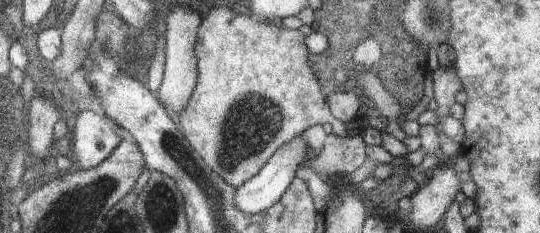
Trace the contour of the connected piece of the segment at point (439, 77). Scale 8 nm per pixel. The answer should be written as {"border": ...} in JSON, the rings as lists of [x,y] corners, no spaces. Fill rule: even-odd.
{"border":[[[438,66],[432,70],[434,98],[437,101],[437,110],[439,116],[448,116],[450,108],[455,103],[455,96],[463,90],[461,78],[457,76],[457,70],[454,67],[445,68]]]}

